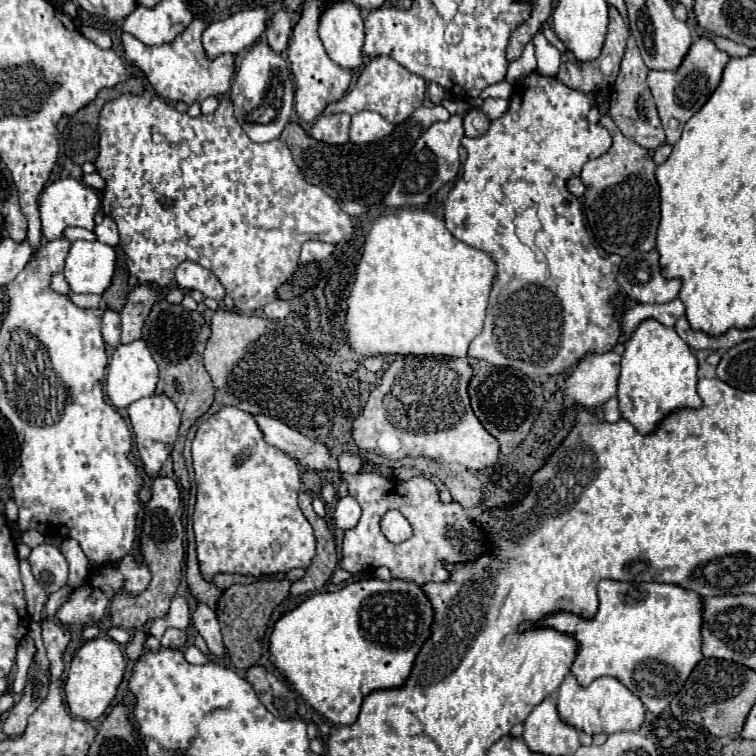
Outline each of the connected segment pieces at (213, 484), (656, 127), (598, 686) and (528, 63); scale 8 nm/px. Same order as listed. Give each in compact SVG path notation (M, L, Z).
M225 406L217 414L209 416L197 430L193 440L193 468L197 482L197 504L193 514L193 528L197 538L197 558L201 576L213 582L213 576L223 574L249 574L269 576L285 574L293 568L307 570L315 558L315 534L307 518L303 516L297 494L301 490L301 476L297 462L285 452L269 446L263 440L253 414L247 414L235 406Z
M629 38L627 42L627 50L625 56L621 60L621 68L619 68L619 76L615 80L613 86L613 98L611 98L611 106L609 106L609 116L613 118L613 122L619 126L619 130L633 142L637 142L639 146L647 148L647 150L655 150L661 144L665 144L665 132L661 126L661 120L657 116L657 108L651 100L651 92L647 86L647 72L649 68L645 66L635 38Z
M567 674L559 692L557 692L557 708L561 718L575 726L577 730L585 730L587 734L613 734L619 730L639 730L645 720L643 702L617 678L601 676L593 680L589 686L581 686L573 674Z
M529 42L529 44L525 46L525 50L523 50L523 56L521 56L519 60L515 60L515 62L509 64L507 82L509 82L511 86L515 86L515 84L519 84L525 76L529 76L531 72L535 72L535 68L537 68L535 50L533 50L533 44Z

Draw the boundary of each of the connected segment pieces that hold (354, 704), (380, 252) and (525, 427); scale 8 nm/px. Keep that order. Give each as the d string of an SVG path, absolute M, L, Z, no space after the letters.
M379 578L359 580L337 592L309 596L297 608L285 612L275 622L269 636L269 660L321 716L335 726L349 726L357 720L361 702L369 692L399 688L405 684L419 646L431 634L431 622L433 608L421 586L397 578L391 582L383 582Z
M401 208L381 214L371 226L363 256L355 270L355 282L347 298L345 330L349 346L359 356L449 356L467 358L471 340L481 332L489 292L497 274L495 262L483 250L453 238L445 222L427 210Z
M477 362L473 366L473 378L469 380L467 390L473 412L487 428L487 432L497 438L501 454L511 454L525 440L539 414L535 404L533 380L517 368L501 368L487 362Z

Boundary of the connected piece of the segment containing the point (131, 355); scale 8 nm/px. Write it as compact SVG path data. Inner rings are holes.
M139 338L129 344L119 344L111 356L107 382L105 382L105 390L107 390L113 406L117 406L121 410L121 408L127 408L129 404L133 404L135 400L151 396L155 392L155 384L157 384L157 364L155 364L153 356L149 354L149 348L145 346L145 342Z

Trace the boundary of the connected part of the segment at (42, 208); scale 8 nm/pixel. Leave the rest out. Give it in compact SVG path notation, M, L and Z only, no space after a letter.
M63 178L63 180L57 180L53 182L51 186L47 186L43 192L41 192L41 200L39 200L39 212L41 212L41 230L43 230L43 236L47 240L55 240L55 238L61 238L63 236L63 230L67 226L81 226L81 228L87 228L87 230L93 230L95 228L95 222L93 222L93 216L95 212L99 210L99 196L93 188L81 184L79 180L75 178Z

